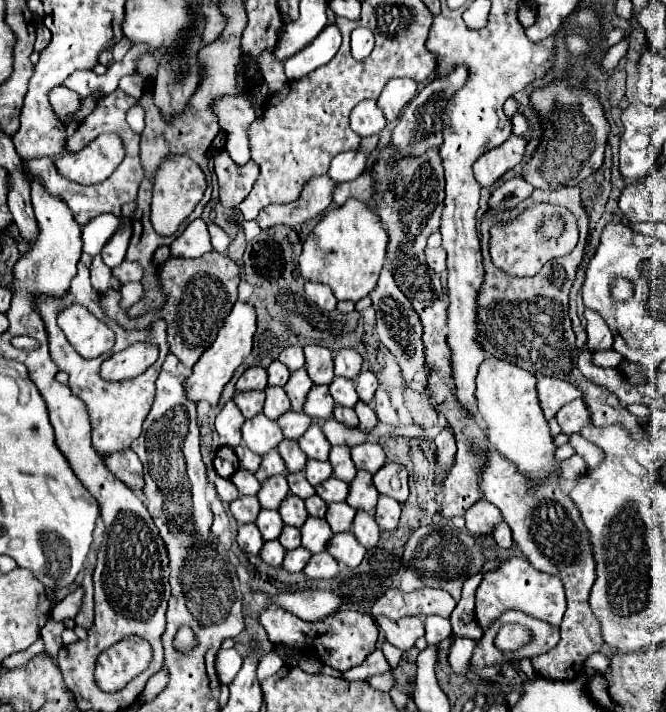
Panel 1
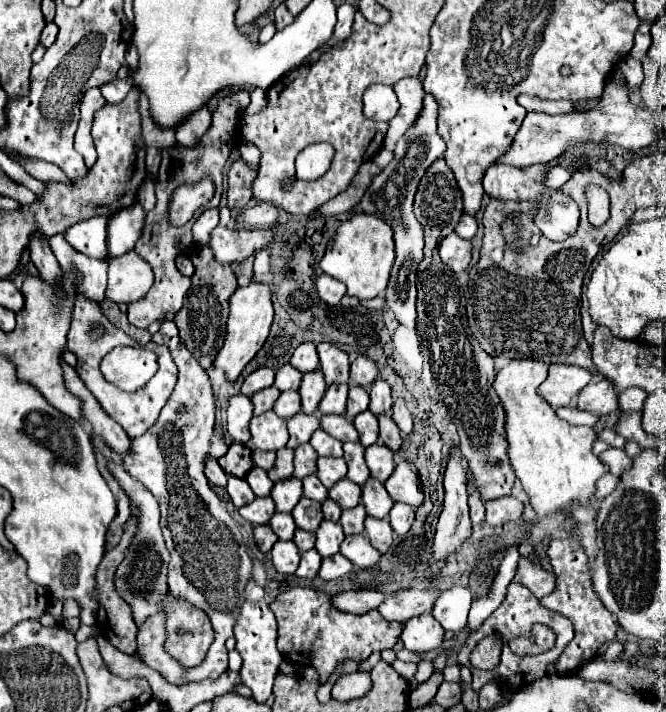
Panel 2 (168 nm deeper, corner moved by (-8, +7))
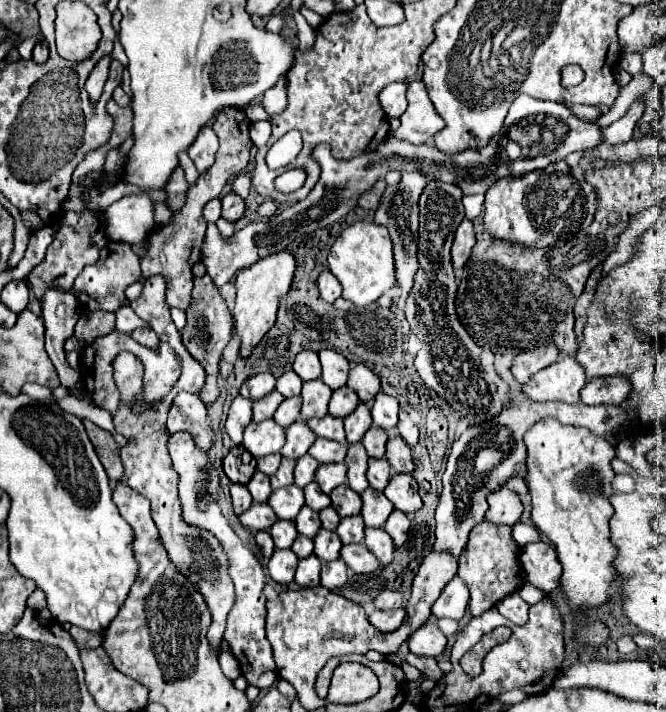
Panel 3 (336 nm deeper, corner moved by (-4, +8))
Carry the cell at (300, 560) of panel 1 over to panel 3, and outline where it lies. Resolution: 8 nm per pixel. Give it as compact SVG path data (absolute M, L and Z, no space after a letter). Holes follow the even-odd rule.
M315 555L301 559L297 565L297 571L295 571L295 583L303 585L303 587L319 585L319 569L321 569L321 563Z

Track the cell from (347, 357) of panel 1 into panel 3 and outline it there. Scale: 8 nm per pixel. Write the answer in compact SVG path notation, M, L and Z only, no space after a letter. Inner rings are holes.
M357 363L355 367L351 367L349 371L349 381L347 387L351 387L361 401L365 401L367 405L373 403L373 397L379 393L379 377L367 369L363 363Z

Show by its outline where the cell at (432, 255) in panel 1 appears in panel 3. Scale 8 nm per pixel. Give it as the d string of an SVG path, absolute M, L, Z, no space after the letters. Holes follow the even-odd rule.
M463 219L461 225L455 231L453 247L451 247L451 261L453 267L463 267L471 255L471 249L475 245L475 233L473 233L473 223L469 219Z

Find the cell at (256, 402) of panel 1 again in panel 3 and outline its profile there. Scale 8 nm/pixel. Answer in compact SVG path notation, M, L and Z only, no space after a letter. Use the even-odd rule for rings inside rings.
M273 391L271 395L265 395L263 399L253 401L253 421L271 419L281 401L283 401L283 395L279 395L277 391Z

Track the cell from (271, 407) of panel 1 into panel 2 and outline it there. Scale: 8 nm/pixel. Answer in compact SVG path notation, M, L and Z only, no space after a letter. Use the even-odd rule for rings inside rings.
M283 392L279 396L279 400L275 402L275 414L281 416L281 418L291 418L295 416L297 412L301 412L301 396L299 392Z

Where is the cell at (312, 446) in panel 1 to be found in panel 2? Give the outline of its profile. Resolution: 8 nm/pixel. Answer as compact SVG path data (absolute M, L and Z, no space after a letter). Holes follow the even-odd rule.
M315 430L311 436L311 446L319 456L343 456L343 442L335 440L323 430Z

